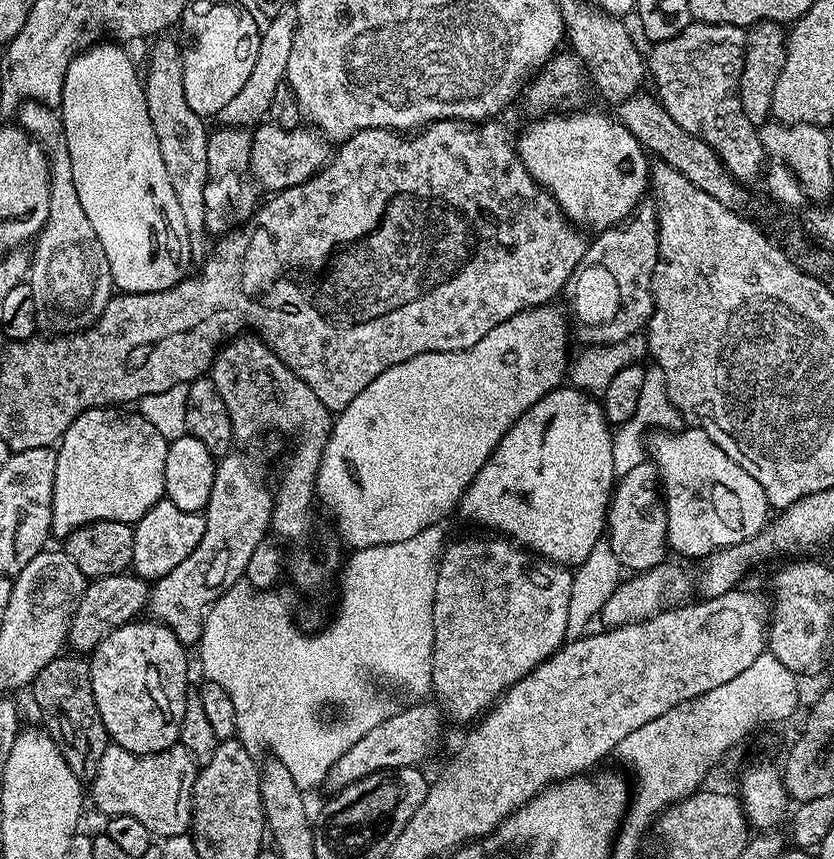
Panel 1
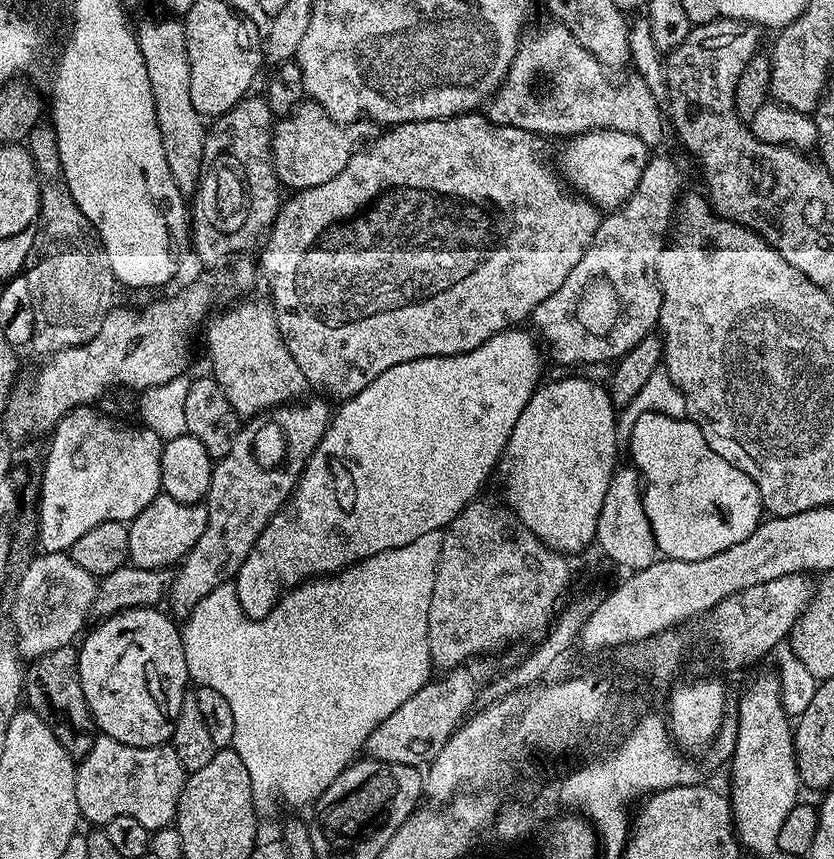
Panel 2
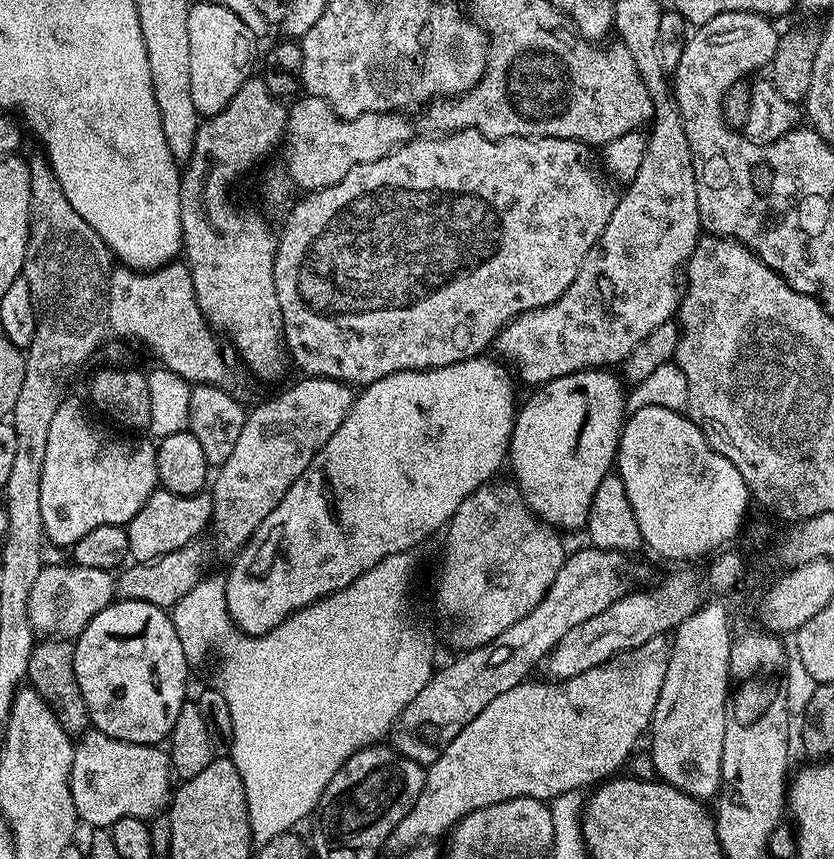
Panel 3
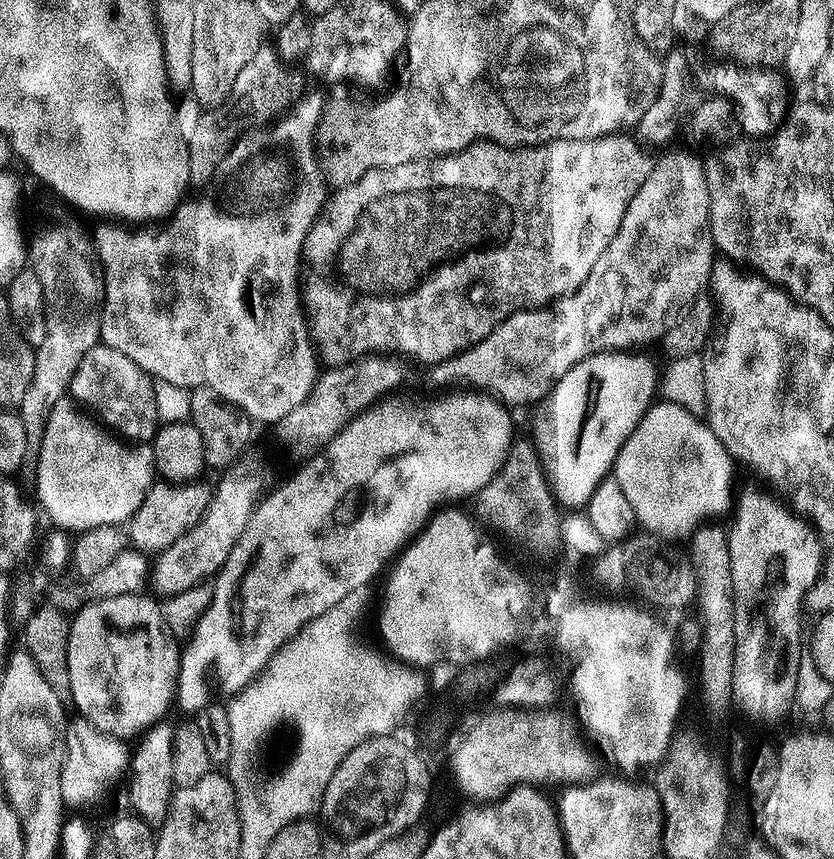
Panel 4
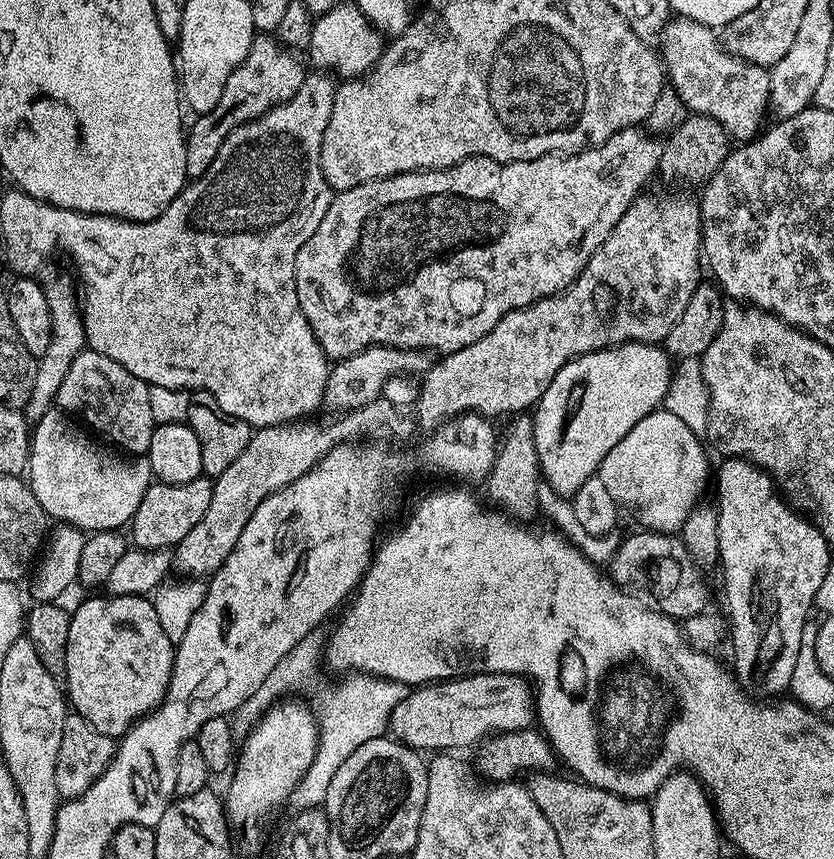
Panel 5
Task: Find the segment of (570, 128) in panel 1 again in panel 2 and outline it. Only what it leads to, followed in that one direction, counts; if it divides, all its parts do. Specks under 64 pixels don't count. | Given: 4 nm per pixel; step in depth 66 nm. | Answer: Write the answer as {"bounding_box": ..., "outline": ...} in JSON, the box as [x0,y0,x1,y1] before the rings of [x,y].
{"bounding_box":[558,128,650,210],"outline":[[[599,128],[598,131],[571,137],[565,144],[568,145],[561,150],[558,163],[563,179],[570,186],[572,184],[579,195],[602,210],[618,209],[628,201],[650,159],[648,146],[636,135],[622,130]]]}

